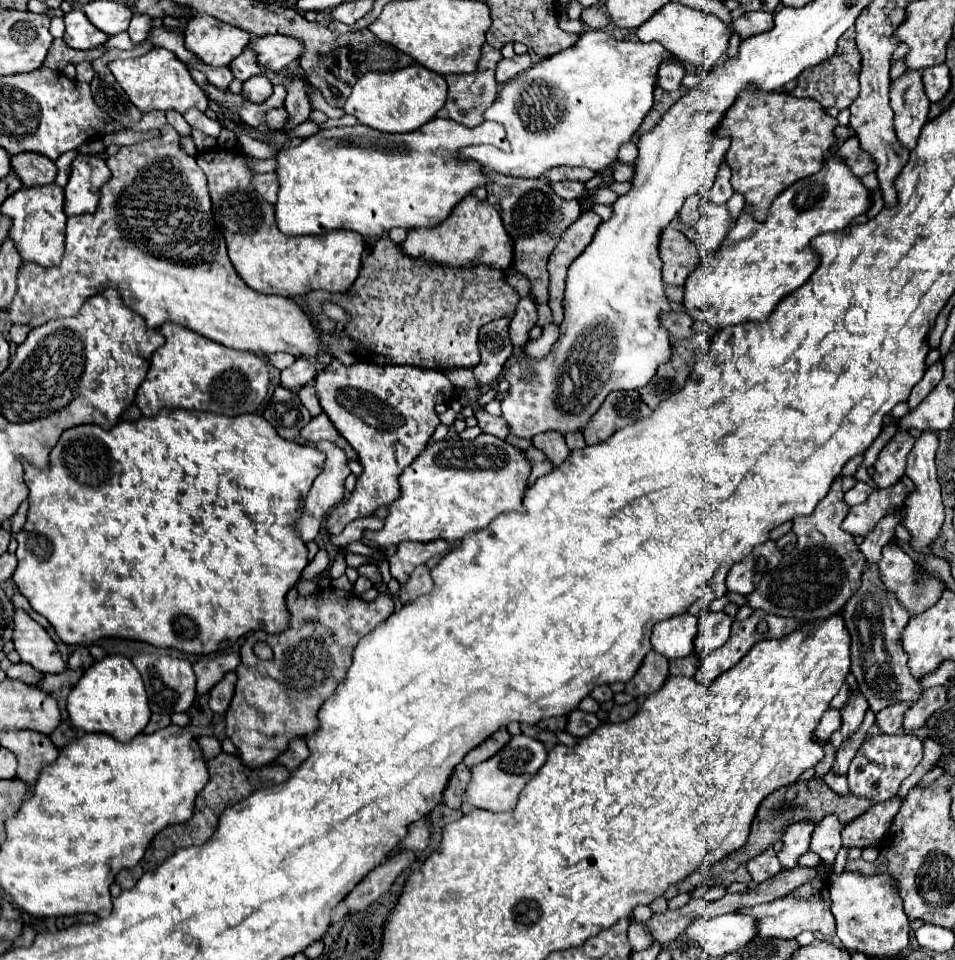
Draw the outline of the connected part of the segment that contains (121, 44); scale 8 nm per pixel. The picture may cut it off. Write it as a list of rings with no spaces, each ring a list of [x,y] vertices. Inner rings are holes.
[[[120,33],[120,35],[114,35],[114,37],[110,37],[104,45],[100,45],[102,49],[134,49],[136,45],[132,45],[130,43],[130,39],[128,39],[128,35],[126,33]]]

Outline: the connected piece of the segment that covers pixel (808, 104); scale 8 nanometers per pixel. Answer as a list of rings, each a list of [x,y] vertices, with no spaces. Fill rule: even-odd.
[[[754,87],[740,93],[738,101],[726,111],[716,133],[730,139],[726,165],[732,171],[732,189],[744,195],[756,221],[764,221],[770,203],[788,185],[820,171],[826,153],[834,147],[834,127],[838,121],[812,99],[798,99],[788,93],[762,93]]]

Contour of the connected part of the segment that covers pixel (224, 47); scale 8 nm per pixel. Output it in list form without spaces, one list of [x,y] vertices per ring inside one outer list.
[[[196,15],[194,21],[186,25],[184,47],[206,65],[228,67],[248,41],[250,33],[246,31],[220,23],[210,15]]]

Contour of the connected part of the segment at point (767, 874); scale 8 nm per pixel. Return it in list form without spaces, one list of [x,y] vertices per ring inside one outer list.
[[[778,841],[774,845],[770,845],[770,849],[766,849],[766,853],[748,861],[748,873],[750,873],[754,883],[762,883],[762,881],[766,881],[782,871],[782,865],[776,857],[780,849],[782,849],[782,843]]]

